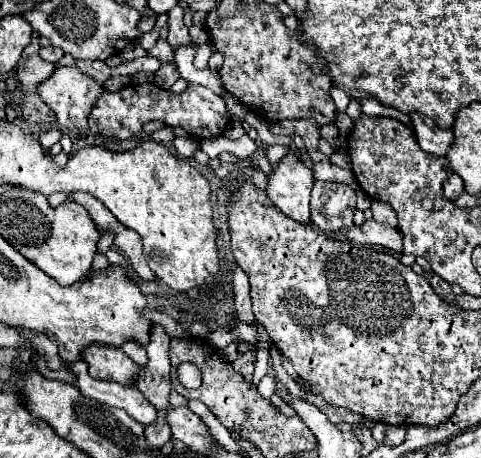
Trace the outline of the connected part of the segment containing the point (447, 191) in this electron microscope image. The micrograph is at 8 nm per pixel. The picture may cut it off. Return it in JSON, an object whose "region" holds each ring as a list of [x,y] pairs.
{"region":[[[450,174],[448,180],[444,182],[444,196],[454,202],[462,192],[464,192],[464,182],[462,182],[462,178],[458,178],[456,174]]]}

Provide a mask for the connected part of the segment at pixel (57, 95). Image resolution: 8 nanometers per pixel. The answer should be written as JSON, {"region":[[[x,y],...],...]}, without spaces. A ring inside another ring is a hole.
{"region":[[[76,66],[70,68],[56,68],[56,72],[38,86],[38,94],[42,100],[56,112],[58,124],[62,130],[66,128],[86,128],[88,114],[96,106],[98,98],[104,94],[104,86],[80,72]]]}

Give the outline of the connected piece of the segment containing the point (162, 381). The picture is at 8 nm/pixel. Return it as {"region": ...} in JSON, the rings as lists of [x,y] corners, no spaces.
{"region":[[[152,322],[150,344],[146,346],[148,364],[140,370],[140,376],[138,376],[138,390],[146,396],[146,400],[150,400],[160,410],[160,416],[166,416],[164,410],[170,406],[168,394],[172,390],[170,388],[171,363],[168,358],[168,342],[170,342],[170,336],[164,332],[164,328]]]}

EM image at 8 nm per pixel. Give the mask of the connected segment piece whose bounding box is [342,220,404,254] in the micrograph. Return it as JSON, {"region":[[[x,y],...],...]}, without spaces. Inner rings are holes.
{"region":[[[376,220],[364,222],[364,226],[354,226],[342,232],[348,240],[358,242],[358,244],[374,244],[374,246],[384,246],[390,252],[400,254],[402,252],[402,232],[398,228],[392,228],[388,224],[378,224]]]}

